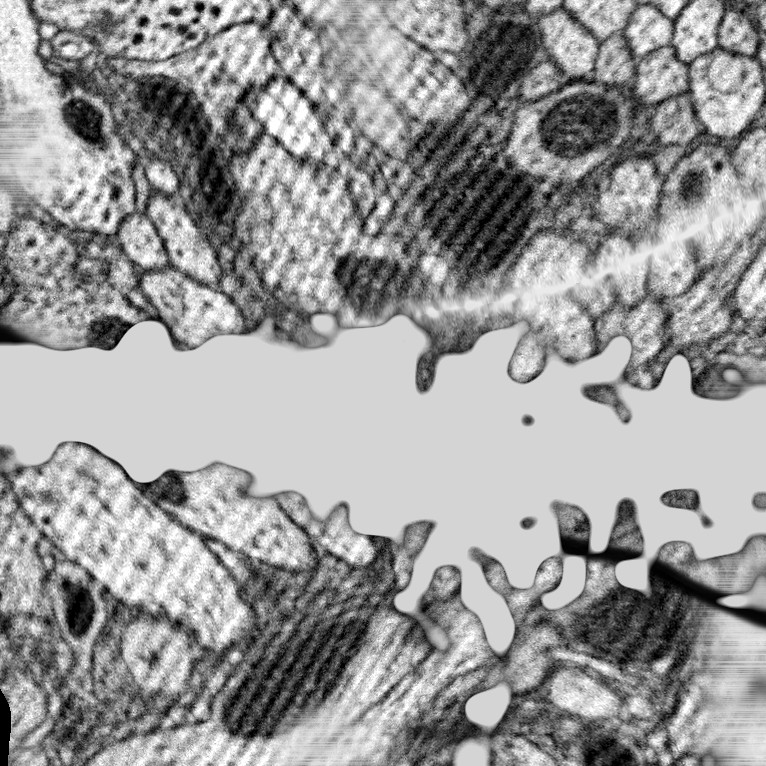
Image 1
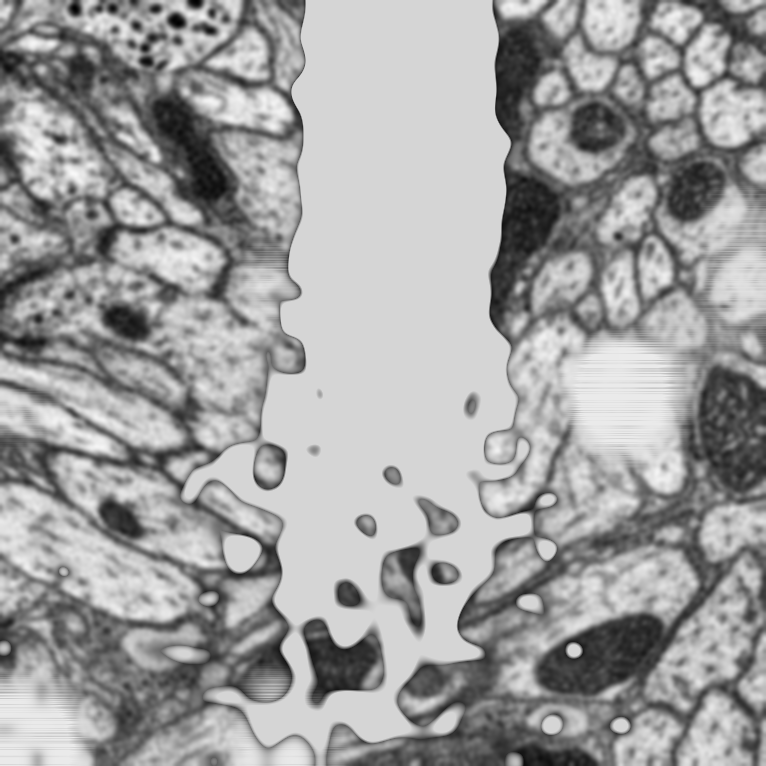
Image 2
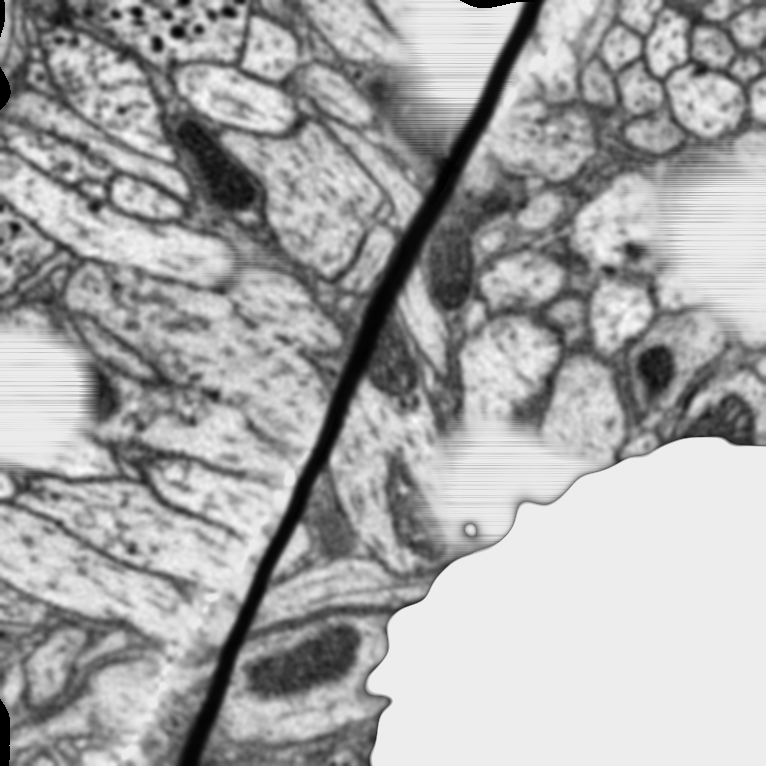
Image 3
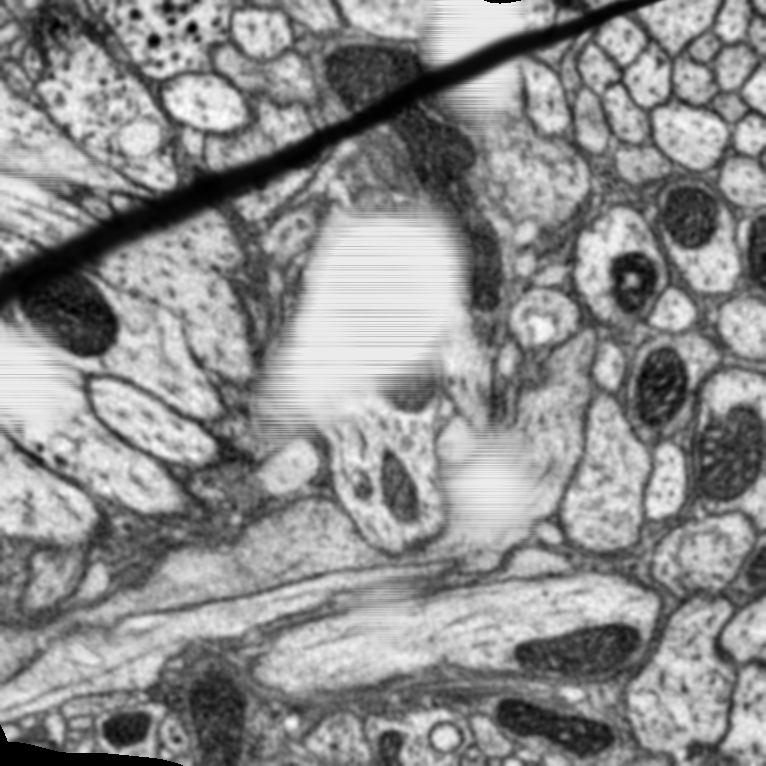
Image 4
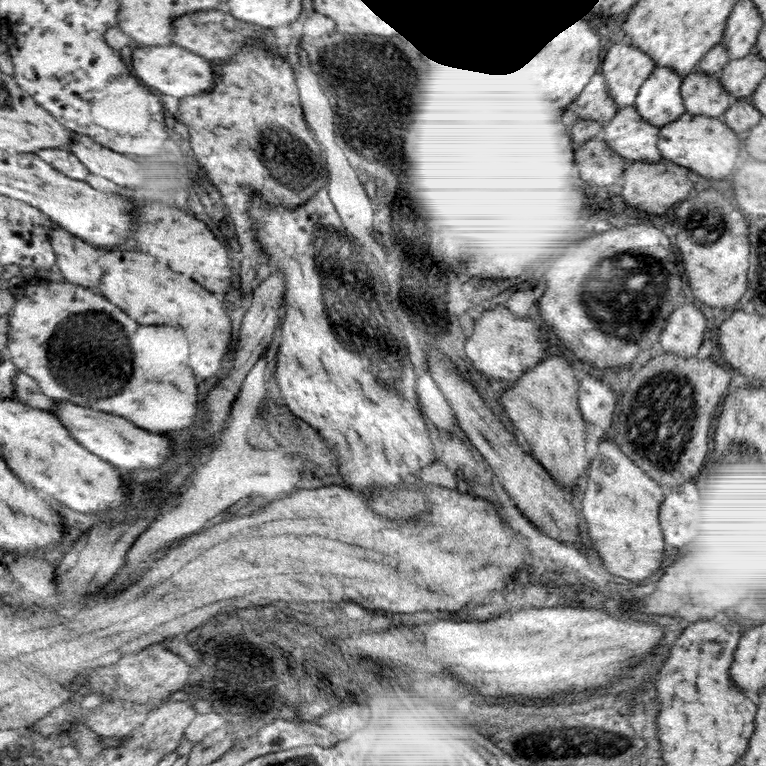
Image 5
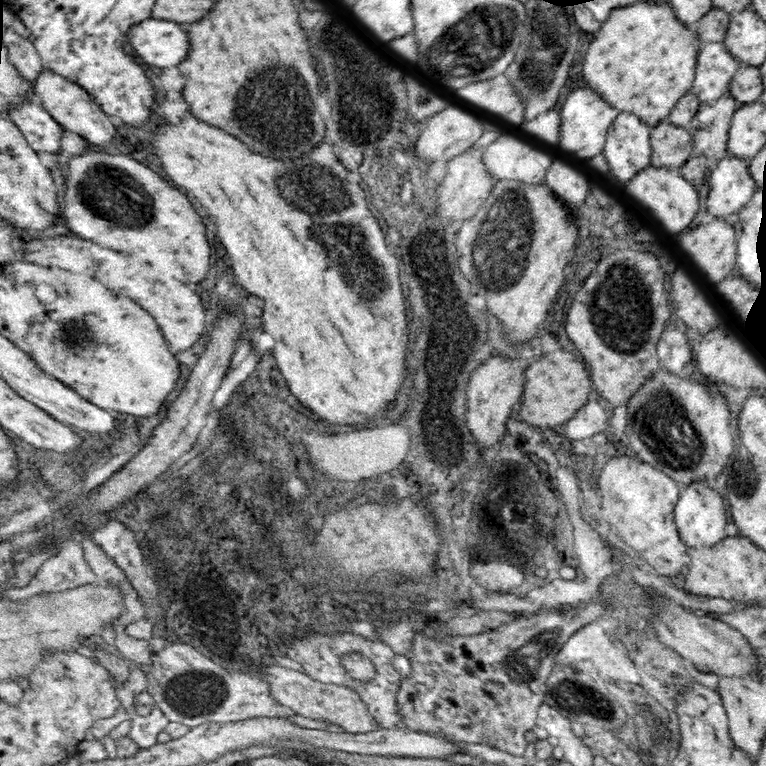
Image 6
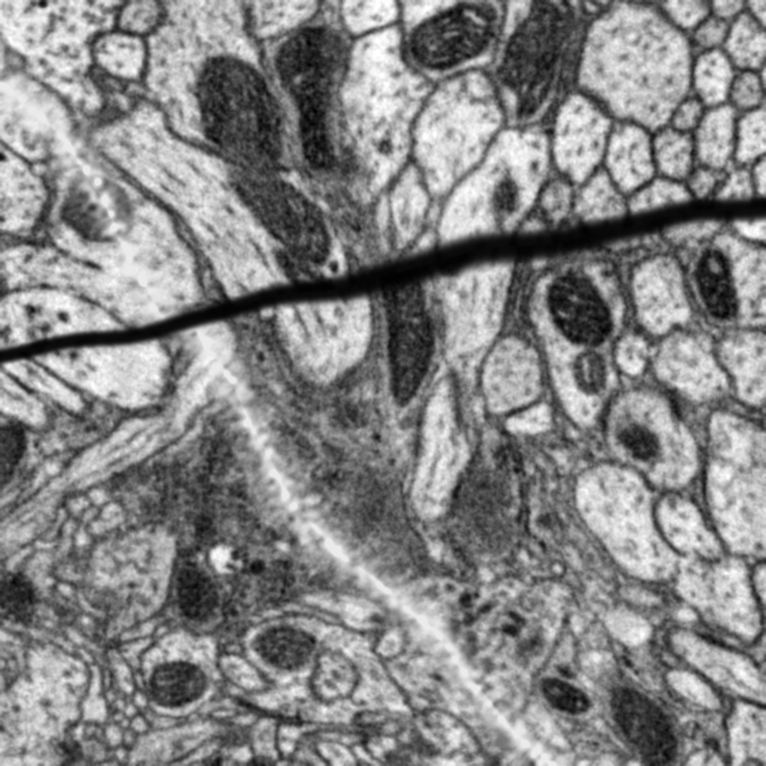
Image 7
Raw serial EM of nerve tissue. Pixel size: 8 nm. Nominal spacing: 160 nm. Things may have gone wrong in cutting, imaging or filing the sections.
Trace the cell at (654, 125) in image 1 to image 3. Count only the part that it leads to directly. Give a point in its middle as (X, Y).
(656, 135)

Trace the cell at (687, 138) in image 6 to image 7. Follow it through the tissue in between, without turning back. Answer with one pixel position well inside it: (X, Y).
(674, 155)

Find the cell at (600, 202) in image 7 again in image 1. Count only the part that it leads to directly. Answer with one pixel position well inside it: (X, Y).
(658, 77)

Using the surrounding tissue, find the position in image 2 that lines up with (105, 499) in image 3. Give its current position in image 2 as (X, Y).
(76, 462)

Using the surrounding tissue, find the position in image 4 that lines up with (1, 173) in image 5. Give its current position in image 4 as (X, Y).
(16, 206)

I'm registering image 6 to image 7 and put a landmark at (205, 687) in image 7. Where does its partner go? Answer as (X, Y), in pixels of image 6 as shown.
(224, 694)

